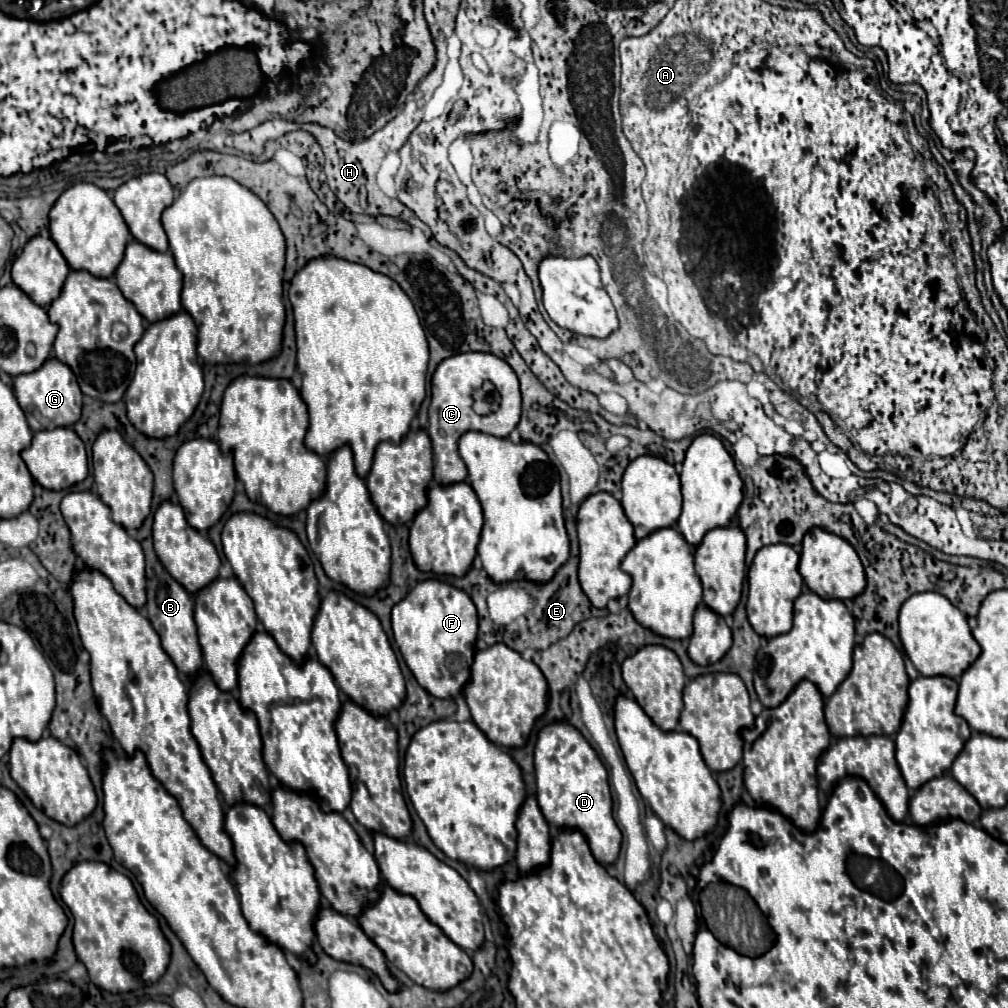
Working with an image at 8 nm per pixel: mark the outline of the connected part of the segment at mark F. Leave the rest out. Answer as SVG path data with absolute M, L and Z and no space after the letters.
M426 580L416 584L408 596L392 608L392 630L394 642L400 648L408 668L412 670L418 684L436 698L456 698L462 694L464 686L470 680L470 666L476 654L476 636L478 636L478 616L474 602L466 592L452 588L450 584L438 580Z

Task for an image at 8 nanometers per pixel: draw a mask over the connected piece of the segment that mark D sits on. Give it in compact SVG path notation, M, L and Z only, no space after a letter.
M562 722L542 728L534 750L534 766L538 786L536 800L544 818L556 828L574 828L582 832L594 858L604 866L614 864L620 852L622 832L612 816L608 770L586 738L576 728L570 728L570 724Z

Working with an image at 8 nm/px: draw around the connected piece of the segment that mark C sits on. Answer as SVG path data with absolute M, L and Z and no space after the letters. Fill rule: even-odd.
M468 352L468 354L450 356L442 364L438 364L438 368L432 376L432 402L428 408L428 416L430 416L428 436L430 436L432 448L434 448L434 482L442 484L442 486L454 484L454 482L464 482L468 472L466 472L464 460L458 454L460 436L468 430L480 430L484 434L506 438L520 422L518 378L516 378L514 370L494 354ZM484 380L490 380L496 386L496 390L500 392L500 408L496 410L496 414L478 416L472 410L472 404L474 404L472 392L478 390L484 384Z

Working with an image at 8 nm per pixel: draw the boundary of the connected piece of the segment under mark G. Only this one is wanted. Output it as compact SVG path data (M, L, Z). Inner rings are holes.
M48 358L46 364L30 374L22 374L14 378L14 396L28 418L28 426L32 432L50 430L50 428L70 428L80 420L82 412L82 392L78 388L78 380L74 380L74 372L66 368L56 358Z

